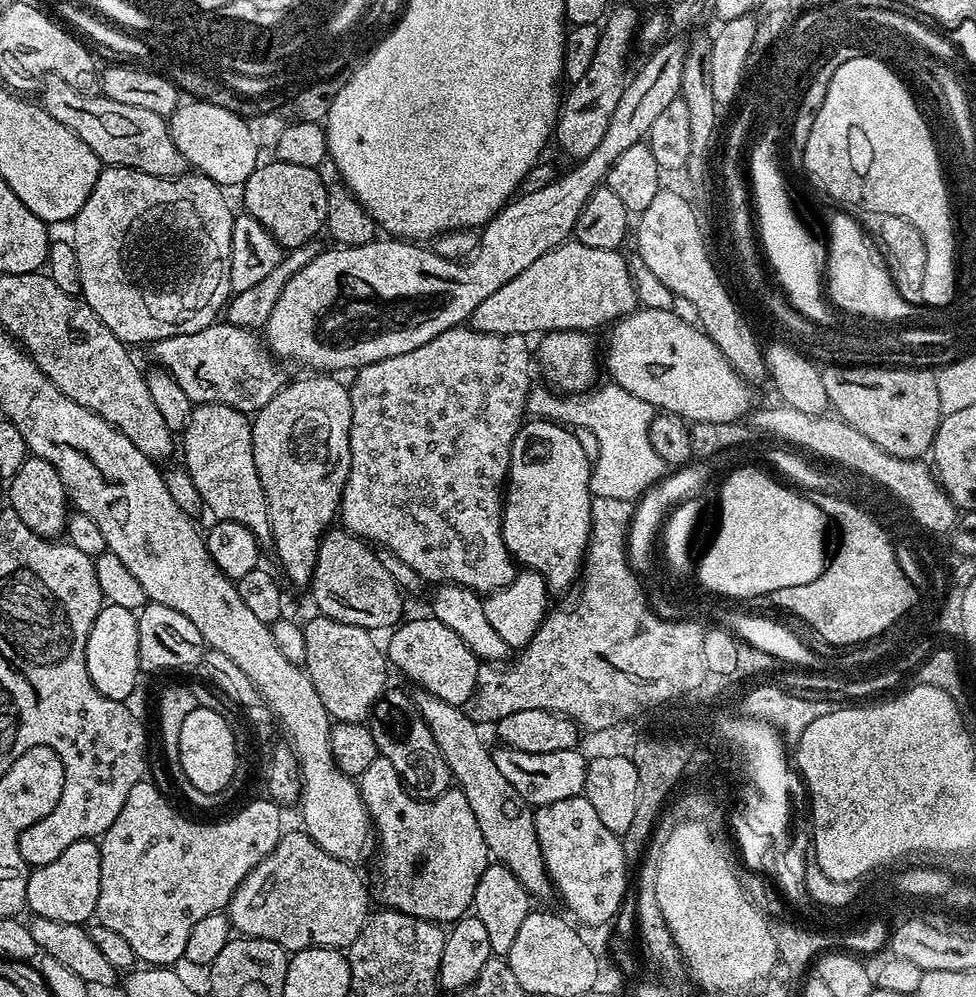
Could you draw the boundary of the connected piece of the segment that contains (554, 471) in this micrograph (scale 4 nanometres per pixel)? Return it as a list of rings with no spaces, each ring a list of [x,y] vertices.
[[[529,419],[520,425],[520,435],[514,438],[512,447],[512,465],[508,468],[508,479],[506,481],[506,495],[504,498],[504,541],[508,547],[508,553],[512,555],[517,565],[525,569],[537,572],[544,576],[544,583],[549,589],[560,592],[563,588],[568,588],[572,583],[577,583],[582,572],[582,565],[586,559],[588,542],[592,538],[592,501],[594,495],[591,490],[591,474],[593,461],[590,459],[589,449],[585,441],[575,436],[577,433],[571,427],[567,427],[556,420]]]

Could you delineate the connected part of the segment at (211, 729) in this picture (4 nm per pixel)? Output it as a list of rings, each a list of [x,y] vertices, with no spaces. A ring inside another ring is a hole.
[[[198,707],[191,711],[183,723],[179,735],[181,770],[190,782],[206,794],[223,793],[232,788],[232,779],[238,773],[238,757],[235,750],[234,734],[229,717],[214,710]]]

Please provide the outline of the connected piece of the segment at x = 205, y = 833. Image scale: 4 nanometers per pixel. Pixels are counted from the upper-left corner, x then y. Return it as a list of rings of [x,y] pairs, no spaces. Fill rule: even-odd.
[[[145,778],[130,790],[118,818],[99,837],[102,858],[102,886],[98,890],[95,919],[102,926],[110,926],[121,938],[130,942],[137,961],[148,966],[172,966],[184,960],[190,930],[206,914],[227,909],[230,898],[238,890],[250,870],[274,850],[280,840],[281,805],[271,798],[252,800],[241,812],[217,824],[199,824],[187,820],[158,789]]]

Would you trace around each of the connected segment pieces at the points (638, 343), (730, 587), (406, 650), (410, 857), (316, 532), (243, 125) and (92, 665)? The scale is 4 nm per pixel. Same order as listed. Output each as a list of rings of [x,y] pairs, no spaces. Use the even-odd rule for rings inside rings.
[[[640,306],[637,307],[635,312],[622,317],[621,320],[617,320],[615,324],[611,325],[609,332],[612,333],[608,336],[608,372],[612,376],[609,377],[611,377],[618,387],[628,390],[635,397],[642,398],[643,401],[652,404],[656,410],[660,412],[673,412],[674,415],[681,416],[684,420],[696,426],[702,422],[734,423],[743,421],[754,408],[754,403],[752,404],[752,392],[748,389],[751,388],[749,381],[745,380],[734,366],[730,366],[726,354],[722,354],[722,350],[718,350],[718,346],[714,346],[714,342],[704,333],[703,328],[692,322],[687,324],[682,317],[676,315],[675,311],[667,312],[666,310],[654,310],[653,308]]]
[[[752,468],[749,472],[732,472],[728,477],[724,480],[724,485],[720,488],[720,508],[718,504],[718,523],[715,525],[716,528],[716,537],[712,540],[712,545],[709,546],[708,549],[704,552],[704,557],[699,557],[698,560],[698,568],[700,564],[700,584],[704,588],[709,588],[712,592],[717,592],[720,596],[760,596],[760,598],[767,597],[768,593],[773,592],[774,590],[782,590],[786,586],[802,586],[806,582],[814,582],[814,578],[818,578],[818,574],[822,574],[822,570],[824,569],[824,565],[826,563],[826,552],[824,556],[824,524],[826,525],[826,517],[822,510],[818,510],[818,506],[812,501],[807,495],[799,496],[796,492],[791,492],[788,488],[783,488],[782,485],[779,484],[778,481],[775,480],[772,476],[767,476],[764,472],[757,472],[756,469]]]
[[[435,618],[428,620],[405,619],[391,633],[392,636],[386,643],[386,659],[393,669],[396,668],[404,676],[409,676],[417,685],[417,689],[428,692],[434,698],[442,698],[442,702],[448,702],[457,706],[467,705],[472,691],[476,688],[476,679],[481,661],[450,630],[450,626],[442,626]]]
[[[381,755],[374,758],[374,762],[370,763],[365,772],[358,777],[358,783],[360,797],[368,811],[368,819],[374,825],[375,839],[377,841],[380,839],[380,877],[376,880],[376,888],[374,884],[375,899],[377,896],[384,908],[392,908],[395,912],[405,912],[419,920],[430,920],[441,926],[448,926],[459,920],[472,908],[472,899],[474,898],[474,890],[478,886],[478,878],[482,878],[482,874],[488,869],[490,863],[490,853],[482,838],[482,830],[478,830],[478,818],[474,818],[474,810],[470,810],[470,802],[466,802],[466,794],[459,790],[449,790],[442,793],[437,800],[418,800],[404,787],[404,781],[400,779],[398,770],[394,770],[394,765]]]
[[[308,374],[305,380],[296,380],[285,383],[278,394],[274,394],[274,398],[270,398],[270,402],[266,402],[266,406],[262,406],[262,410],[255,413],[252,420],[252,445],[254,446],[254,466],[258,466],[258,478],[262,482],[262,490],[266,494],[266,502],[270,510],[270,522],[272,523],[272,543],[271,547],[276,548],[276,556],[280,559],[280,564],[284,567],[284,572],[288,575],[288,580],[298,587],[307,589],[312,582],[314,574],[314,566],[318,558],[318,550],[320,549],[320,540],[324,533],[333,527],[334,521],[337,519],[340,511],[340,499],[344,493],[346,486],[346,478],[350,474],[350,426],[352,425],[352,407],[350,406],[350,394],[345,385],[340,385],[335,375],[332,374]]]
[[[189,99],[182,102],[168,120],[168,129],[172,131],[174,144],[182,150],[185,161],[192,164],[201,176],[208,176],[221,186],[236,184],[243,186],[250,174],[261,163],[260,148],[256,145],[256,136],[247,119],[222,106],[214,106],[205,100]]]
[[[105,603],[94,626],[90,626],[90,638],[86,642],[86,668],[94,686],[106,698],[127,701],[142,677],[140,655],[138,654],[137,613],[126,610],[126,606]]]

